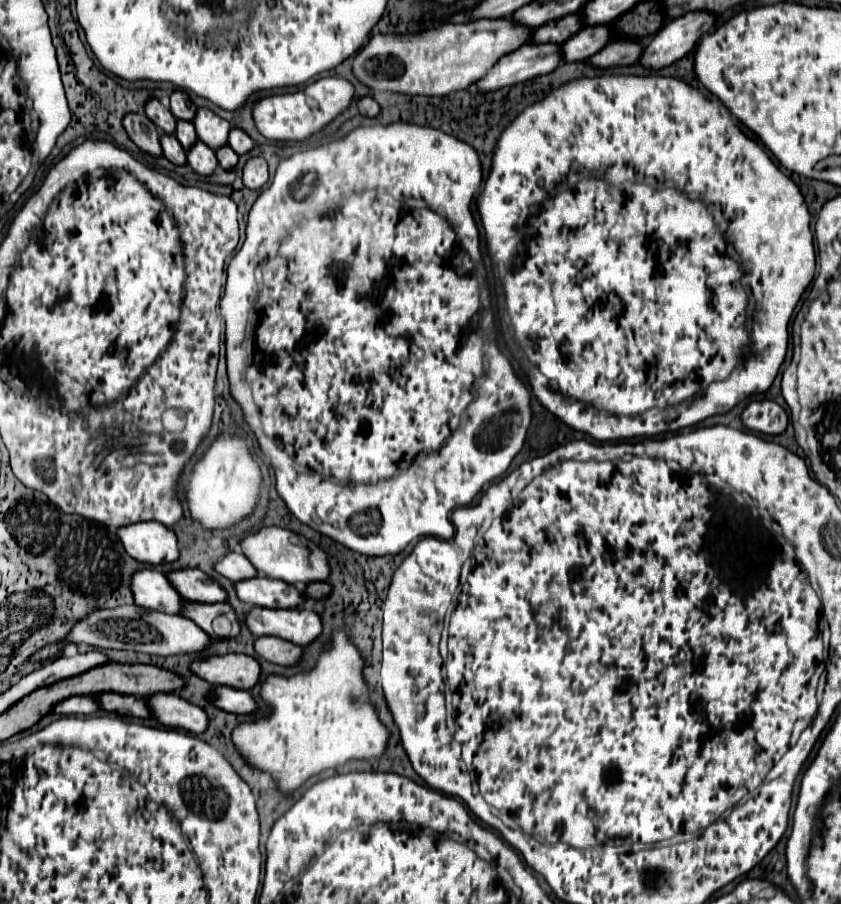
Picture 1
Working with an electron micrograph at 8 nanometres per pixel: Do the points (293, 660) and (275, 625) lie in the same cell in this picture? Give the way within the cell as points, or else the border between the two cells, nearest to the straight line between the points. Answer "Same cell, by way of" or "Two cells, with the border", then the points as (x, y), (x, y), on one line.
Two cells, with the border (255, 638), (265, 636), (277, 637), (280, 639), (285, 639), (286, 641), (291, 641), (292, 643), (295, 643), (296, 645), (303, 647)

